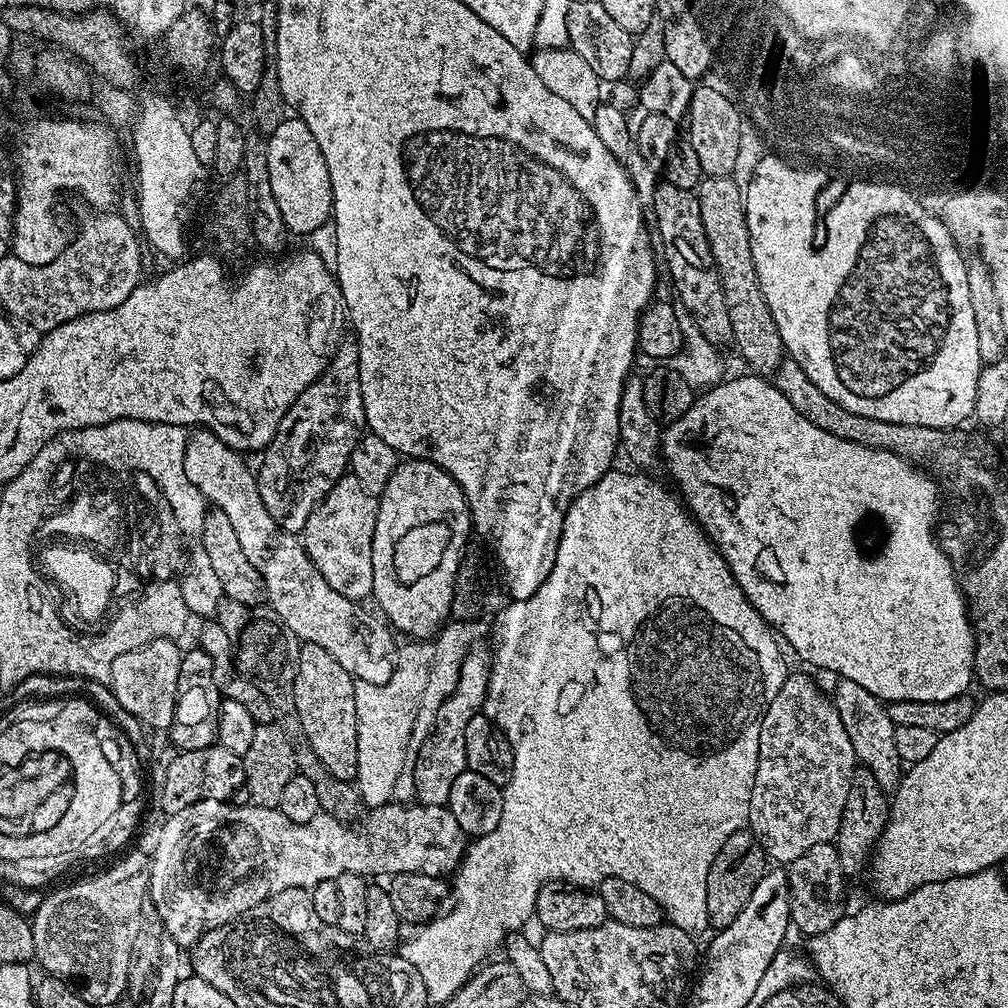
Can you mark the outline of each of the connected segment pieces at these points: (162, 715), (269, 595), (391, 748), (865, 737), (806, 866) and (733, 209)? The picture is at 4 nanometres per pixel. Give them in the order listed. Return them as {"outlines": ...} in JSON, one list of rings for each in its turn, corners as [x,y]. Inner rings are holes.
{"outlines":[[[[172,638],[151,640],[140,648],[130,650],[121,656],[115,656],[110,665],[110,687],[134,718],[138,718],[149,730],[155,728],[171,729],[174,718],[174,706],[178,686],[182,679],[180,674],[180,658],[182,648]]],[[[196,430],[188,437],[184,454],[186,478],[190,478],[192,485],[204,495],[209,505],[215,506],[222,514],[226,514],[226,518],[230,518],[230,526],[234,526],[234,534],[238,534],[242,554],[246,554],[250,566],[254,566],[254,570],[258,570],[262,578],[267,603],[278,614],[278,618],[286,622],[288,629],[296,635],[297,641],[322,646],[322,650],[330,653],[346,671],[355,673],[356,668],[363,666],[364,655],[367,652],[376,656],[380,652],[380,647],[391,646],[393,633],[378,616],[377,618],[371,616],[366,609],[362,608],[364,606],[361,603],[338,594],[338,590],[334,590],[334,586],[330,586],[330,582],[322,578],[322,574],[308,557],[303,543],[293,533],[285,532],[283,528],[276,525],[274,518],[270,518],[270,510],[262,506],[262,498],[258,494],[256,485],[256,472],[248,469],[248,464],[244,460],[247,459],[241,453],[234,451],[232,445],[222,442],[212,432]]],[[[461,619],[460,624],[448,622],[441,627],[435,636],[427,641],[426,646],[417,656],[408,656],[396,664],[396,669],[389,674],[388,680],[381,684],[371,684],[362,678],[354,686],[354,706],[356,707],[356,725],[358,726],[358,770],[356,780],[361,797],[368,806],[379,806],[389,803],[394,797],[395,803],[407,805],[416,800],[414,786],[414,766],[424,739],[432,731],[442,702],[458,686],[458,674],[469,648],[481,639],[484,632],[483,619]]],[[[837,679],[834,703],[838,710],[838,718],[842,718],[842,726],[846,726],[846,734],[850,734],[850,746],[854,746],[857,761],[868,769],[870,774],[883,788],[885,793],[895,793],[902,775],[902,761],[895,746],[896,723],[890,718],[888,704],[879,700],[866,686],[858,686],[858,682]]],[[[835,843],[810,846],[806,854],[794,858],[792,863],[787,865],[786,871],[792,903],[791,923],[795,931],[797,928],[798,931],[805,932],[805,937],[811,938],[830,930],[830,926],[837,924],[846,912],[846,907],[844,908],[846,877]]],[[[709,176],[701,179],[698,185],[700,209],[702,210],[702,226],[706,229],[706,238],[710,242],[710,250],[714,254],[716,269],[722,282],[722,290],[726,294],[726,310],[730,310],[732,323],[732,344],[740,351],[740,356],[748,360],[753,373],[765,378],[771,377],[778,366],[786,359],[784,343],[778,334],[778,326],[770,314],[770,306],[766,306],[766,298],[758,282],[758,270],[754,270],[754,254],[750,254],[750,230],[746,222],[744,209],[745,189],[735,184],[732,176]]]]}

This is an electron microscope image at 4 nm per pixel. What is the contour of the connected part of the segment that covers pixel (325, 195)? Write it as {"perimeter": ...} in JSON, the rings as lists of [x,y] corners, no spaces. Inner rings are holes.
{"perimeter":[[[285,118],[272,129],[266,141],[270,186],[273,187],[274,201],[281,210],[282,222],[289,233],[297,232],[302,238],[307,237],[314,227],[312,212],[320,208],[324,218],[332,215],[332,187],[330,174],[326,170],[326,158],[322,158],[322,150],[318,142],[314,142],[310,126],[298,118]],[[316,196],[320,196],[320,200]]]}

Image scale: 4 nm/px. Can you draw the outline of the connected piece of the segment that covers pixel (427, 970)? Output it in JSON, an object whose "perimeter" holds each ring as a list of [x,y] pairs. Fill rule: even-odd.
{"perimeter":[[[619,470],[607,472],[605,476],[598,478],[598,482],[594,482],[594,486],[582,490],[582,494],[578,494],[578,498],[568,508],[568,513],[562,526],[554,570],[550,570],[550,578],[546,578],[546,582],[542,582],[542,586],[538,586],[538,590],[530,598],[512,600],[505,606],[504,613],[502,613],[503,608],[499,613],[499,616],[501,616],[500,625],[496,628],[496,648],[494,644],[494,647],[491,649],[492,673],[488,675],[486,712],[506,734],[506,738],[514,750],[514,770],[512,771],[512,777],[510,778],[510,782],[503,785],[502,788],[504,794],[502,818],[498,818],[498,826],[494,830],[490,830],[488,836],[477,836],[467,845],[464,858],[460,862],[460,867],[454,873],[456,888],[454,884],[454,903],[451,905],[451,908],[453,907],[452,912],[445,911],[439,918],[419,925],[415,930],[412,930],[409,936],[407,933],[403,937],[402,943],[398,948],[399,955],[404,956],[406,962],[410,962],[410,966],[414,966],[414,970],[418,970],[418,974],[422,974],[422,982],[428,991],[428,999],[433,1005],[443,1006],[467,982],[468,977],[473,975],[491,957],[488,955],[500,943],[503,945],[507,941],[510,932],[521,931],[525,927],[523,924],[528,919],[530,921],[533,919],[538,890],[542,890],[542,886],[551,880],[563,880],[566,884],[591,889],[593,886],[601,884],[606,878],[626,878],[626,882],[634,882],[634,886],[646,890],[646,894],[650,894],[650,898],[654,898],[659,902],[667,923],[676,924],[682,930],[693,934],[699,934],[703,928],[707,929],[709,927],[706,892],[702,892],[702,884],[694,888],[694,882],[692,882],[692,838],[706,838],[706,824],[718,824],[714,818],[722,816],[720,812],[726,810],[726,804],[744,806],[742,804],[746,800],[744,796],[750,796],[752,793],[754,774],[758,770],[758,754],[760,753],[760,723],[764,717],[764,710],[768,701],[774,698],[774,694],[778,694],[778,690],[784,684],[786,671],[784,672],[784,656],[780,653],[780,648],[782,649],[781,641],[774,635],[770,625],[760,617],[755,606],[748,601],[746,594],[740,588],[740,583],[738,583],[734,578],[734,574],[728,568],[728,564],[720,557],[719,548],[708,539],[704,529],[689,515],[685,505],[675,495],[673,496],[666,489],[652,484],[648,488],[648,497],[645,500],[640,500],[637,504],[631,504],[630,501],[624,500],[624,476]]]}

